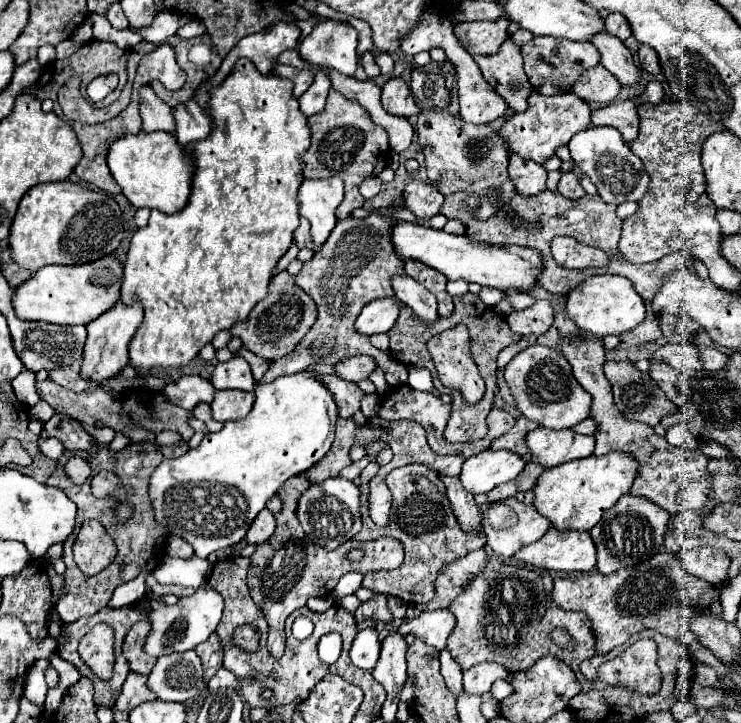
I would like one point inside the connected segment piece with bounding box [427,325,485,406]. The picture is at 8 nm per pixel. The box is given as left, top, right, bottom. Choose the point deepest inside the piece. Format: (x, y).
(450, 350)

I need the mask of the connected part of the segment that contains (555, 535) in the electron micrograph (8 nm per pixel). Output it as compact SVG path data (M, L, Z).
M549 528L541 540L521 548L515 560L561 572L591 572L595 568L595 544L589 532Z

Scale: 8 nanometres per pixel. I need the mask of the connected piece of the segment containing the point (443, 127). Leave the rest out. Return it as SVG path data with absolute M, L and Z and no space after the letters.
M427 110L417 116L417 134L427 162L427 176L431 182L441 182L441 194L449 196L461 190L475 194L481 200L479 208L487 210L489 218L517 196L517 188L507 174L509 154L503 142L495 140L495 130L491 126L471 126L457 114Z

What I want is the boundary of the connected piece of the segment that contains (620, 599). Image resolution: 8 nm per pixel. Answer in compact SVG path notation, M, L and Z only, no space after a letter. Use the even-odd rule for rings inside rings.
M669 552L655 554L639 566L619 570L609 576L591 572L557 578L553 586L553 602L559 608L585 612L591 618L591 628L597 638L597 654L607 654L609 650L623 646L631 638L631 634L647 628L657 630L667 638L679 640L683 632L691 632L691 618L705 614L717 594L719 590L713 584L687 574L687 570L683 570L683 562L679 562L679 558ZM681 608L685 608L683 616L679 614Z

